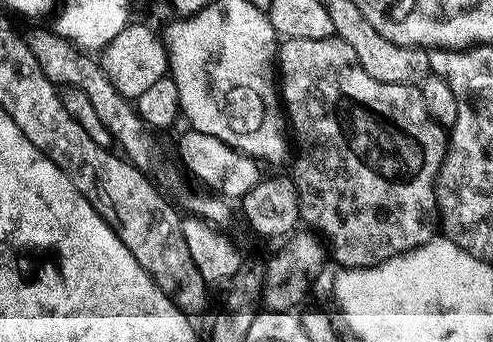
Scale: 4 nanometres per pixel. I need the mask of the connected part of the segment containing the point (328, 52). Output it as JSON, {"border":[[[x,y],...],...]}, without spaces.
{"border":[[[335,35],[328,38],[283,39],[276,54],[276,68],[280,73],[280,99],[288,117],[289,127],[292,129],[292,140],[293,143],[294,140],[298,143],[298,157],[294,160],[292,179],[298,192],[300,220],[307,229],[313,230],[325,241],[332,260],[339,264],[337,267],[342,270],[371,268],[382,264],[385,260],[393,259],[394,256],[403,256],[406,252],[411,252],[414,248],[433,240],[440,228],[436,181],[442,161],[446,159],[448,132],[428,114],[421,91],[413,84],[376,82],[376,78],[372,78],[372,74],[368,74],[368,70],[360,66],[352,46],[348,46],[348,42],[339,40]]]}

